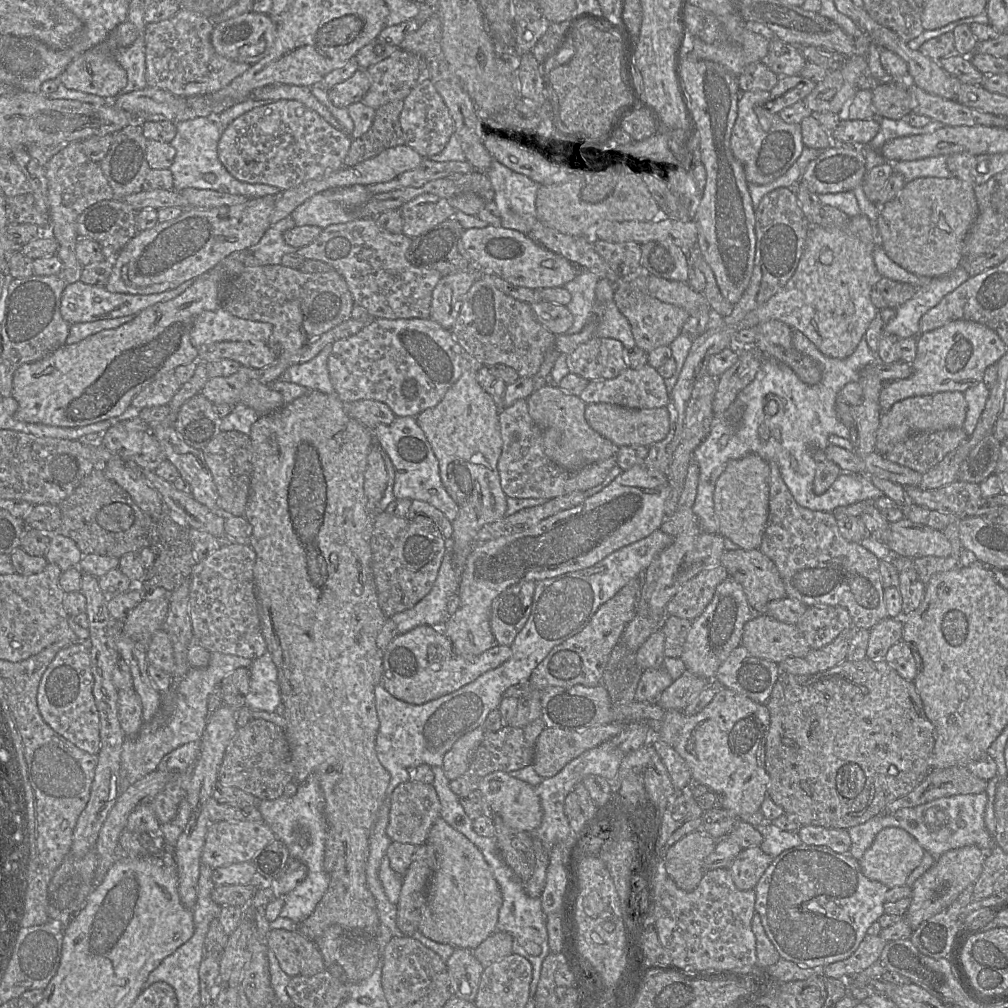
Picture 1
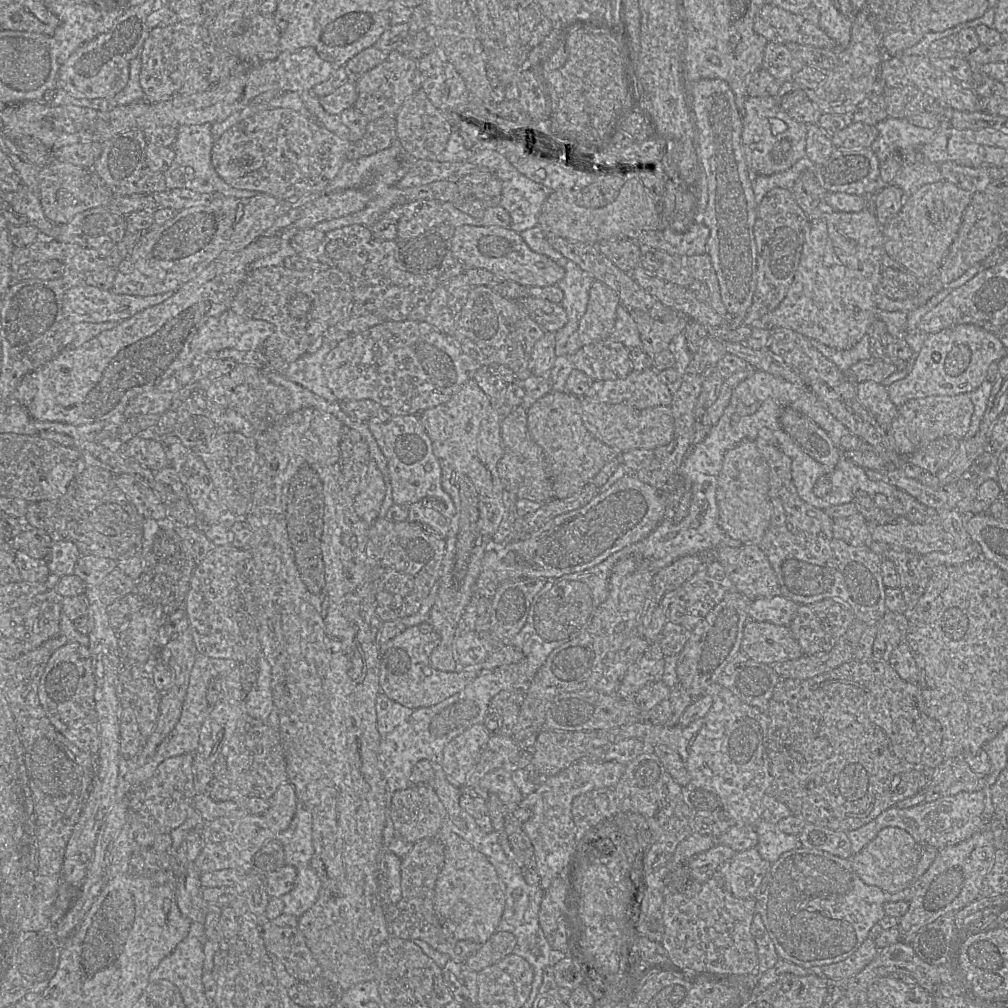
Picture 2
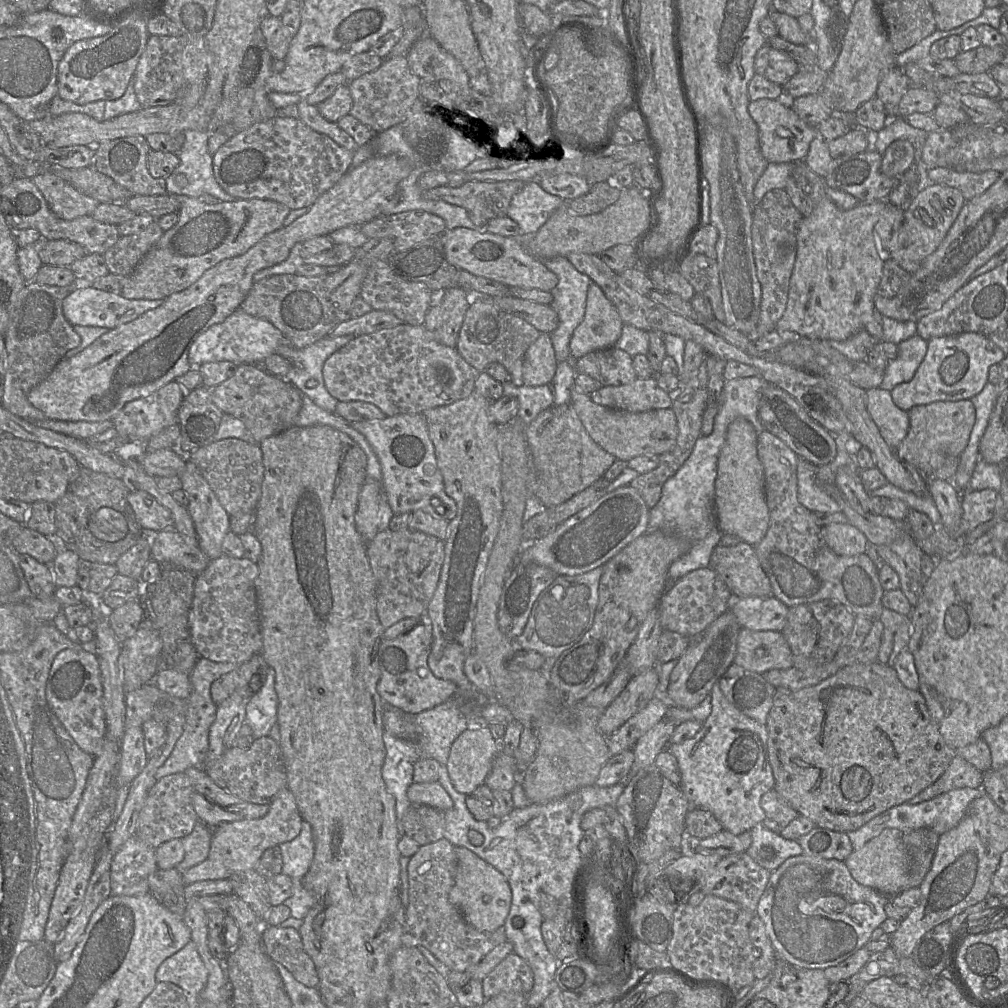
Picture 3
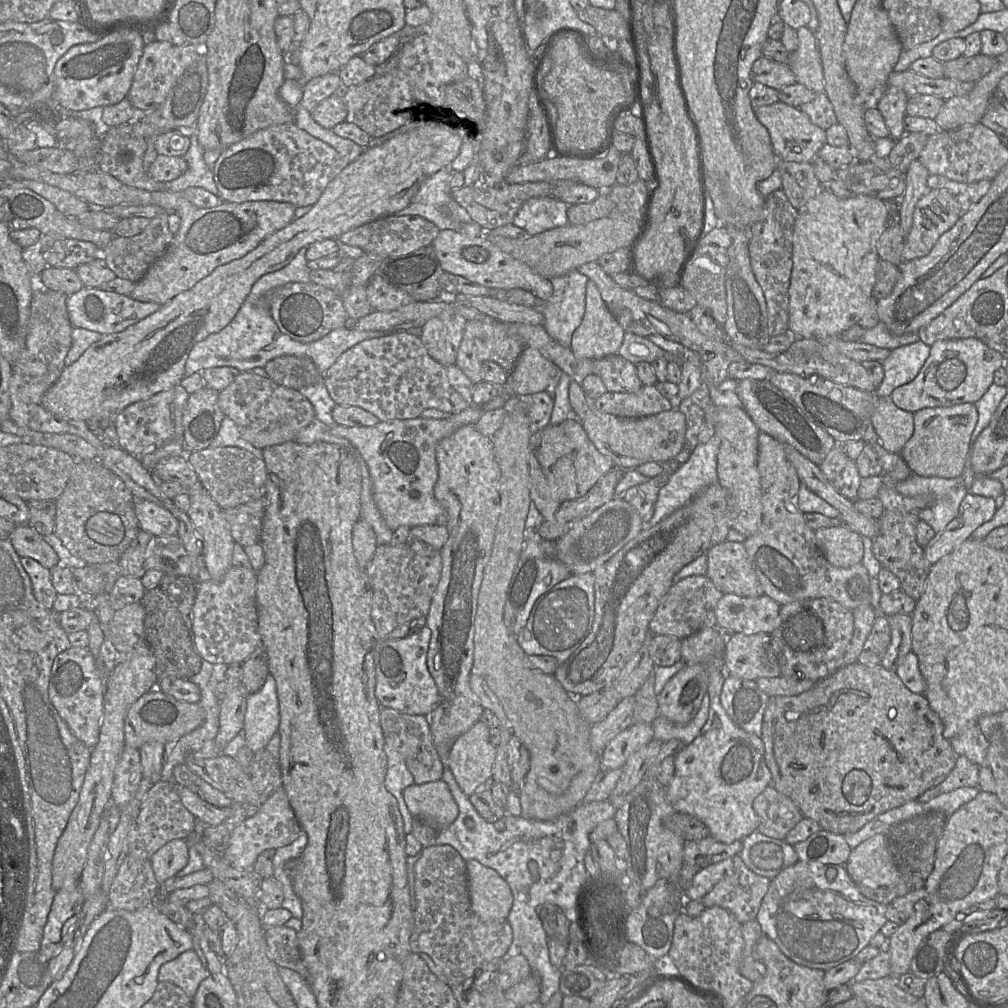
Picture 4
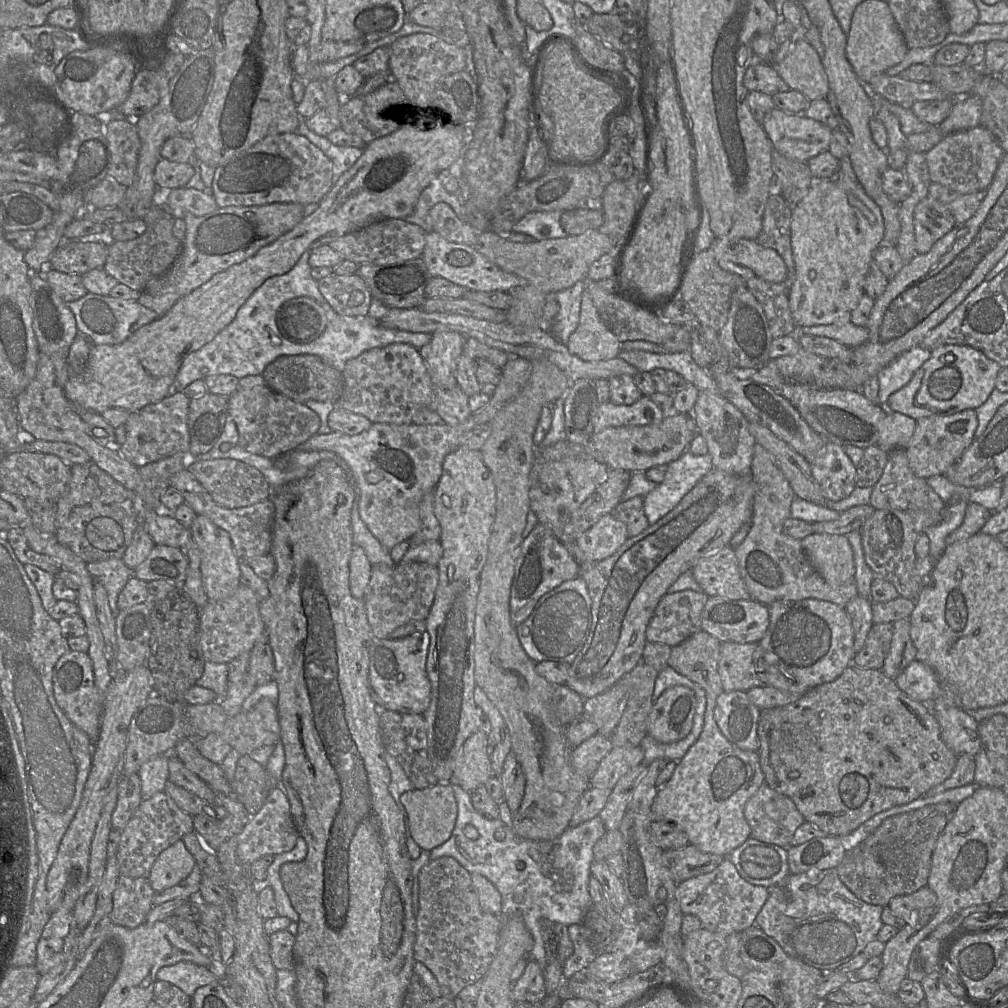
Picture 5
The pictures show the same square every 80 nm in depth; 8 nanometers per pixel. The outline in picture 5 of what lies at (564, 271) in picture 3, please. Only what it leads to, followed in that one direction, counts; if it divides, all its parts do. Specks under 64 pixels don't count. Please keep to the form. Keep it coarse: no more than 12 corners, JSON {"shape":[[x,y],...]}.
{"shape":[[585,282],[555,293],[549,332],[566,347],[580,321]]}

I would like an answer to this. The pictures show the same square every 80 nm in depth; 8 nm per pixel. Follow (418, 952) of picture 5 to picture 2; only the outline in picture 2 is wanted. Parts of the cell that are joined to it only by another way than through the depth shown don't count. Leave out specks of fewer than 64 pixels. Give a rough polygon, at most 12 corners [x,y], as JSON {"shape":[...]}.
{"shape":[[437,837],[413,844],[401,864],[390,935],[420,939],[466,963],[483,944],[454,938],[435,912],[444,862]]}

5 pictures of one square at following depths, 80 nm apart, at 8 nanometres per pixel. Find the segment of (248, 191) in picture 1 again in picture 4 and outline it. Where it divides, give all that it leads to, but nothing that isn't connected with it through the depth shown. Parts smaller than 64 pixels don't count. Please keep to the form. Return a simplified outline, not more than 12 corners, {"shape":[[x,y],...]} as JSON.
{"shape":[[197,135],[183,156],[186,172],[165,182],[168,191],[200,187],[219,197],[213,170],[204,160]]}

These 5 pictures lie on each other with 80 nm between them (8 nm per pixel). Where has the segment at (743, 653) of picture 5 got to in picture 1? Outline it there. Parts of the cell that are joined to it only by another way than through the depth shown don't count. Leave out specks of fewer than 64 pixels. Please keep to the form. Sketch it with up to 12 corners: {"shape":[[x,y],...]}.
{"shape":[[766,614],[746,622],[741,645],[777,664],[811,650],[796,625]]}

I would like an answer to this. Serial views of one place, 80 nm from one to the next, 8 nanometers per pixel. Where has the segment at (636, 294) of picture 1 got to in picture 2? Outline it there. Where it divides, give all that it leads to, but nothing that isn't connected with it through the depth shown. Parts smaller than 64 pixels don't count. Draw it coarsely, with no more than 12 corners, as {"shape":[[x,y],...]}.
{"shape":[[627,309],[651,360],[668,349],[691,321],[686,315],[661,321]]}

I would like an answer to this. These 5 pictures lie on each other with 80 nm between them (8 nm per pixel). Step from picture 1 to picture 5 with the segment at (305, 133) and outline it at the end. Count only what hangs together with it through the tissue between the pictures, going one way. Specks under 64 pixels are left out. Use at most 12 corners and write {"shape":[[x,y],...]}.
{"shape":[[297,131],[216,167],[219,208],[318,203],[333,163]]}

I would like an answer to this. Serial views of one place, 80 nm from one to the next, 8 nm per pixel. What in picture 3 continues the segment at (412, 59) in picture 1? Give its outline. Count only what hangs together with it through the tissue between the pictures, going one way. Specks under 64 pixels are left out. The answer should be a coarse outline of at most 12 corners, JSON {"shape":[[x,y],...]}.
{"shape":[[406,56],[348,85],[349,114],[374,135],[400,125],[419,97]]}

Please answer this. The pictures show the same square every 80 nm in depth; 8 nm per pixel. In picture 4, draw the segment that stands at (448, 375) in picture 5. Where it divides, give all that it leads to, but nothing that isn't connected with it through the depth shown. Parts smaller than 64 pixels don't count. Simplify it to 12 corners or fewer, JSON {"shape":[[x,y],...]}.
{"shape":[[450,308],[423,325],[434,360],[456,364],[466,322]]}

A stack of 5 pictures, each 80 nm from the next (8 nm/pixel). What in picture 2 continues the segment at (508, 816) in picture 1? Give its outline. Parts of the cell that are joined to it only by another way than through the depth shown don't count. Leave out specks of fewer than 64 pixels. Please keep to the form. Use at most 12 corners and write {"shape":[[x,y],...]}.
{"shape":[[504,769],[487,773],[479,782],[489,794],[508,804],[523,823],[529,809],[519,807],[524,798]]}

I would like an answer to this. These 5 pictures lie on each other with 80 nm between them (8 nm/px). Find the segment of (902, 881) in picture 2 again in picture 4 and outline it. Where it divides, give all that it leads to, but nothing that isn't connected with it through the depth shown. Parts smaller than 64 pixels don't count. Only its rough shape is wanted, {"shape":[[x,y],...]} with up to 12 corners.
{"shape":[[883,833],[851,850],[844,867],[870,888],[898,882],[893,846]]}

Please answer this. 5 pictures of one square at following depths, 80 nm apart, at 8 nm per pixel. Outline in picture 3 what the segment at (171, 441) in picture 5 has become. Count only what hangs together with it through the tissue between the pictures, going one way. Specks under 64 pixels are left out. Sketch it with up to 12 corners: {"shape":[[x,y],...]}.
{"shape":[[174,380],[127,402],[112,420],[122,442],[146,443],[177,423]]}

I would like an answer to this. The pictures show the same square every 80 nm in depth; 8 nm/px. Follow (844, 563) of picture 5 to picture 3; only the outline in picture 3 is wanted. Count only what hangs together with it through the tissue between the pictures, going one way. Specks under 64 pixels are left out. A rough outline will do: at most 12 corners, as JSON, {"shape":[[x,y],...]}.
{"shape":[[850,523],[822,527],[838,555],[867,550],[865,534]]}

